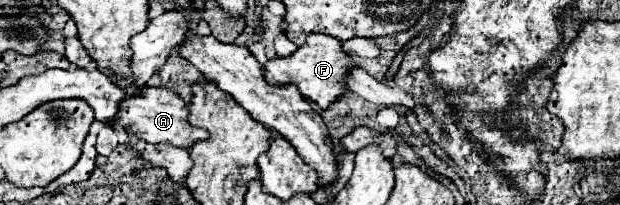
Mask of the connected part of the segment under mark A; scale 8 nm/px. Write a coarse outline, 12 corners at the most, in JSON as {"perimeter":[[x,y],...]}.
{"perimeter":[[175,90],[123,100],[113,130],[189,150],[209,132],[191,126]]}

